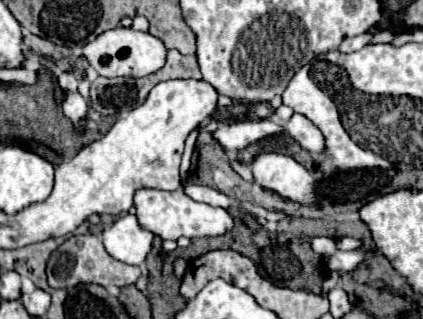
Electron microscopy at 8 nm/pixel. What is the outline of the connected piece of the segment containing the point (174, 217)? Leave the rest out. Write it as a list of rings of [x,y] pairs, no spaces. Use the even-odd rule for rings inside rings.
[[[142,188],[136,190],[134,194],[134,206],[136,206],[138,224],[162,240],[178,240],[180,236],[210,238],[210,236],[222,236],[234,228],[234,218],[230,216],[228,210],[210,204],[200,204],[190,196],[186,196],[184,190],[162,192],[154,188]]]

